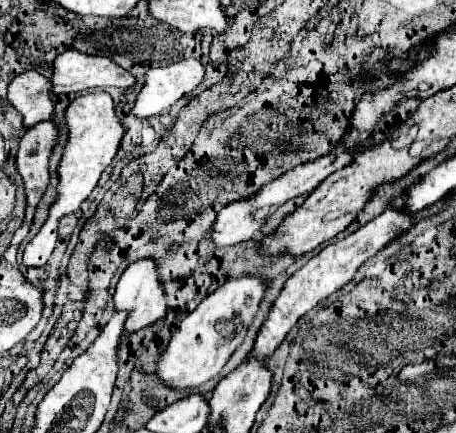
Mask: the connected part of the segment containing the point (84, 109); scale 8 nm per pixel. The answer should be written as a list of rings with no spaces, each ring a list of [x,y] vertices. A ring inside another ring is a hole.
[[[88,92],[82,96],[76,96],[68,108],[66,108],[66,126],[68,126],[68,140],[64,146],[64,154],[58,166],[58,194],[54,204],[50,206],[48,218],[40,232],[26,244],[22,262],[26,268],[40,268],[46,264],[50,258],[54,246],[56,246],[56,236],[58,236],[58,224],[64,216],[76,212],[80,204],[92,194],[94,186],[100,180],[100,174],[104,168],[112,162],[120,148],[120,138],[124,134],[122,122],[118,120],[114,112],[114,102],[108,94],[104,92]]]

